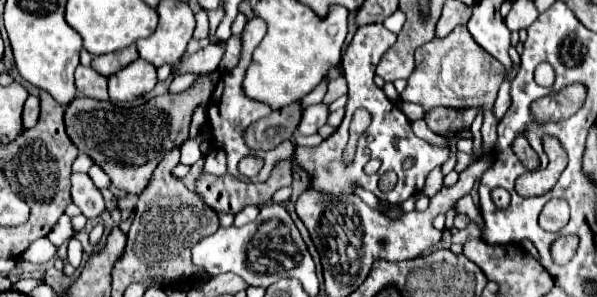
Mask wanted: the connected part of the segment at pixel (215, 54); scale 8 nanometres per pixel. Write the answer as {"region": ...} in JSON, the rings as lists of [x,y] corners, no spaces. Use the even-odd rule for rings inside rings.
{"region":[[[208,44],[196,54],[186,54],[180,64],[176,64],[176,74],[210,74],[218,70],[224,54],[224,44]]]}

